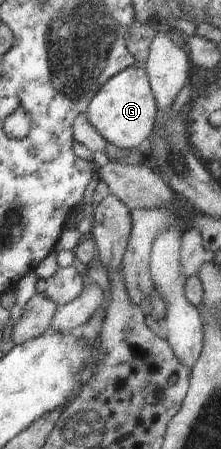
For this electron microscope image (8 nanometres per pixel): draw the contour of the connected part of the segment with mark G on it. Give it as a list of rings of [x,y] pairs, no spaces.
[[[129,67],[111,77],[95,93],[87,105],[85,117],[91,127],[103,137],[108,144],[119,149],[138,149],[145,139],[150,137],[157,117],[157,105],[151,85],[144,68]]]

